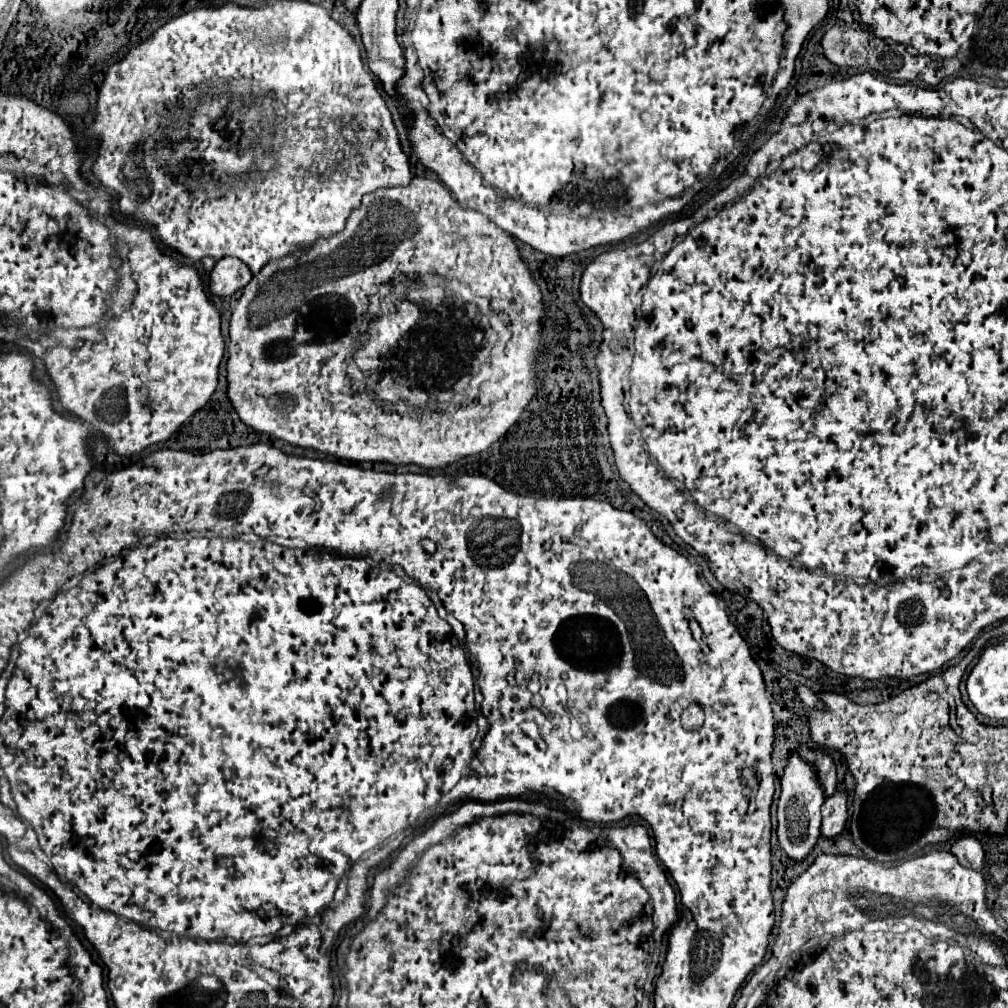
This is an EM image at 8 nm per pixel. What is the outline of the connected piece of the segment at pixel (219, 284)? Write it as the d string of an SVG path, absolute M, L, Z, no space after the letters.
M218 260L210 274L210 294L218 298L232 296L252 280L252 272L240 260Z

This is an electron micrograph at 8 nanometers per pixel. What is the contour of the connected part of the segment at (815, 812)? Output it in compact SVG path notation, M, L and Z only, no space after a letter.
M794 754L782 776L782 794L778 800L778 842L786 856L794 862L802 862L816 846L820 838L820 806L824 804L824 792L818 784L816 772Z

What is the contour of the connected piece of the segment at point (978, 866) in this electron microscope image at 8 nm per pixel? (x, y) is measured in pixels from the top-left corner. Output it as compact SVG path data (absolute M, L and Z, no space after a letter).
M966 834L966 836L960 836L954 844L952 844L952 854L958 858L958 862L970 870L976 870L980 872L984 866L986 866L986 860L984 860L984 850L982 850L982 844Z

